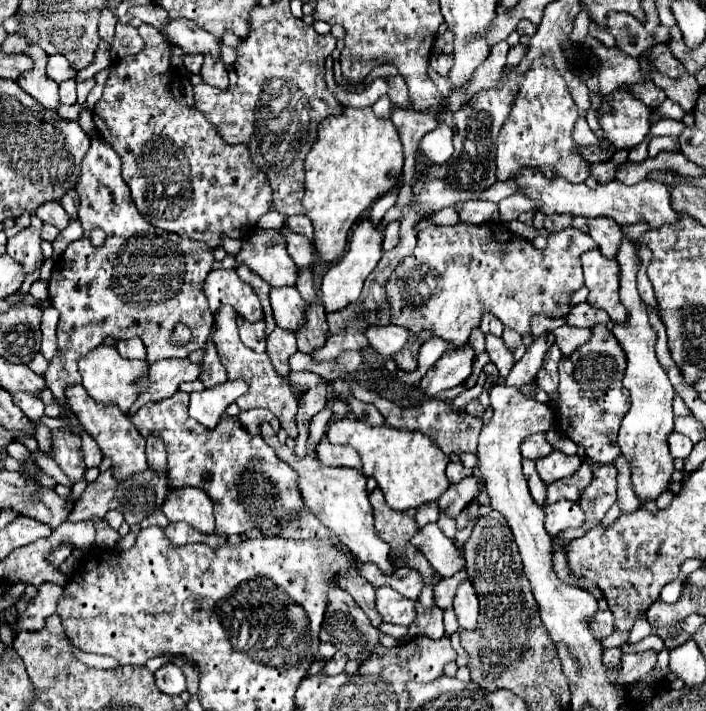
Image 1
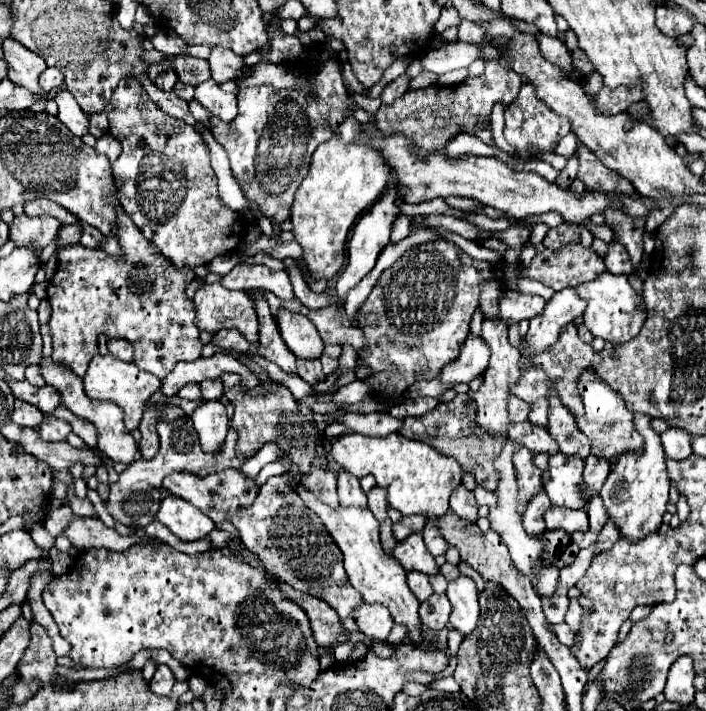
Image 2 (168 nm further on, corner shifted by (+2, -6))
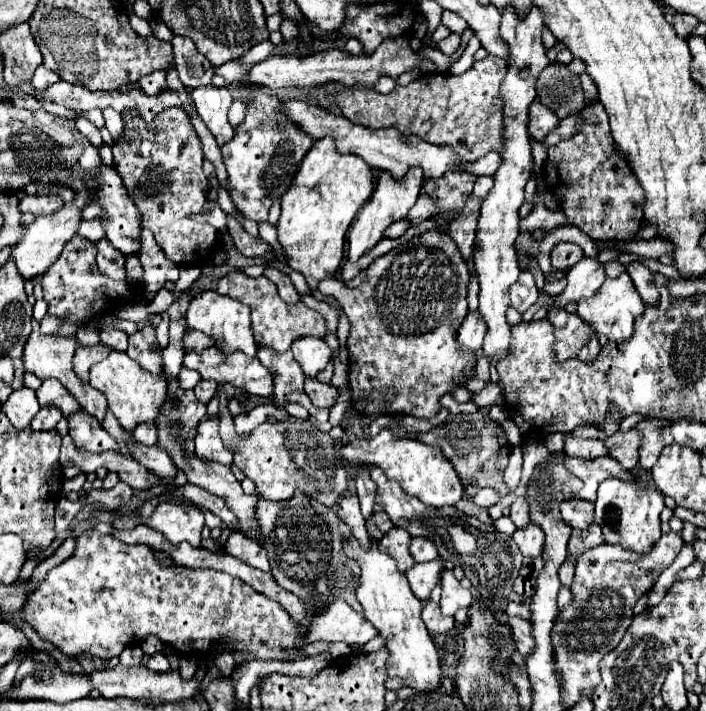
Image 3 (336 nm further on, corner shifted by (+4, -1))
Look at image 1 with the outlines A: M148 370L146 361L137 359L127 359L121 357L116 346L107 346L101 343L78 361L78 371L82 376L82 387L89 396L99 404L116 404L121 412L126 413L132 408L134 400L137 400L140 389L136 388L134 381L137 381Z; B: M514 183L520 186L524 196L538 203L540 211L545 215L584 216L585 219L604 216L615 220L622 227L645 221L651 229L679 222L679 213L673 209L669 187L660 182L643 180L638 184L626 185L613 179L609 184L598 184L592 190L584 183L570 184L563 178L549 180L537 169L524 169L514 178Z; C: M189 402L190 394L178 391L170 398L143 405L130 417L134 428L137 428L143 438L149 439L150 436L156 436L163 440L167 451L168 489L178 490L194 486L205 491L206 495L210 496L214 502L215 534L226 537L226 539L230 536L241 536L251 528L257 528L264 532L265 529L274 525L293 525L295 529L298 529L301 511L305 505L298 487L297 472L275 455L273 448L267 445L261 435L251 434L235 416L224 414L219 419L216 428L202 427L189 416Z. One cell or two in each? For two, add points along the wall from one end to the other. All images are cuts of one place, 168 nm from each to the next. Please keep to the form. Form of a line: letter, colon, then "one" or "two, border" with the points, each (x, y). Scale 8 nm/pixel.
A: one
B: one
C: one

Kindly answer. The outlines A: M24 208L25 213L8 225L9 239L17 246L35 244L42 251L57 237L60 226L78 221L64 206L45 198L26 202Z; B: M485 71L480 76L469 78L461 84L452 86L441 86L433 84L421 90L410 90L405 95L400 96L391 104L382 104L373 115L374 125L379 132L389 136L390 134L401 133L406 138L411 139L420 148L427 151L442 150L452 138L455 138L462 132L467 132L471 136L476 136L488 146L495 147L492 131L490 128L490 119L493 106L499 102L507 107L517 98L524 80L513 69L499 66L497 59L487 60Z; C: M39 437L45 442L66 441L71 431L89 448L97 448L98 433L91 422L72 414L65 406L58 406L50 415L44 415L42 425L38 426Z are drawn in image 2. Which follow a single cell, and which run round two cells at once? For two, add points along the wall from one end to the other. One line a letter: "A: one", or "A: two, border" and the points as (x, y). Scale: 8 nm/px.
A: two, border (24, 213), (32, 216), (51, 215), (62, 225)
B: one
C: two, border (49, 416), (63, 418), (72, 430)

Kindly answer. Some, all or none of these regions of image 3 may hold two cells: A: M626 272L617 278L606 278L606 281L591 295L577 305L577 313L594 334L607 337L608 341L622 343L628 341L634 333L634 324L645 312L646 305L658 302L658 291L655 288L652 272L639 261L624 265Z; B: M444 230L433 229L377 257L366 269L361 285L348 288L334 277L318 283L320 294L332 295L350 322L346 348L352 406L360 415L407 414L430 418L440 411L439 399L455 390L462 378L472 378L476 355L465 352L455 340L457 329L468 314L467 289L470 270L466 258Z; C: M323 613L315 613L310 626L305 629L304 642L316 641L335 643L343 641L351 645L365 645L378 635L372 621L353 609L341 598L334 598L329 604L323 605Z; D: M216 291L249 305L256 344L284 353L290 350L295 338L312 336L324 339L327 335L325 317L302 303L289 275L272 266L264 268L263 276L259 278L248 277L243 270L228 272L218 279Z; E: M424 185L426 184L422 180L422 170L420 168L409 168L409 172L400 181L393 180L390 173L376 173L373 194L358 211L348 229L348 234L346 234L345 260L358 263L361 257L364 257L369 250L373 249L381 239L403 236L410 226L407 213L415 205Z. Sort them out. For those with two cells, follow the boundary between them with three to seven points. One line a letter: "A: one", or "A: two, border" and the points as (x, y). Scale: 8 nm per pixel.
A: two, border (626, 272), (636, 289), (645, 305)
B: one
C: one
D: two, border (262, 276), (268, 278), (276, 286), (278, 295), (286, 302), (295, 303), (299, 300)
E: two, border (406, 218), (393, 222), (384, 231), (384, 237)

